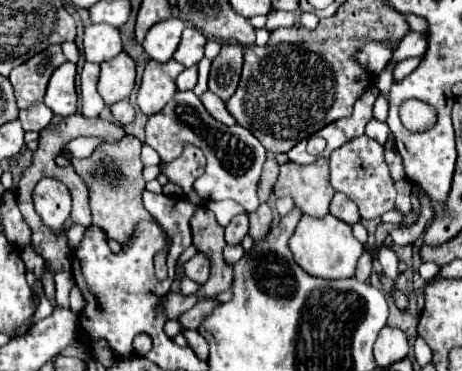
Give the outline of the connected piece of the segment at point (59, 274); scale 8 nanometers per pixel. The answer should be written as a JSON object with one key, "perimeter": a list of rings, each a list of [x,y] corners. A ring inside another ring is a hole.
{"perimeter":[[[56,271],[54,279],[56,279],[56,301],[68,307],[68,293],[70,293],[70,287],[74,285],[72,275],[68,271]]]}

